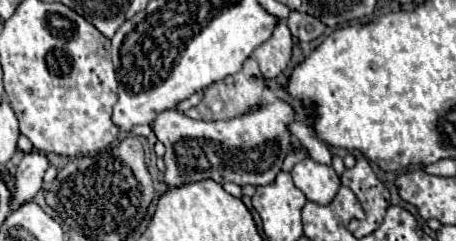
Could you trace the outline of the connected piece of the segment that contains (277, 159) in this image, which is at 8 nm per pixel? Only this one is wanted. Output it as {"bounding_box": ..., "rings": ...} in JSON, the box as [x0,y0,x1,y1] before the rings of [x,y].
{"bounding_box":[152,98,294,186],"rings":[[[280,98],[272,104],[264,104],[256,112],[222,122],[192,120],[182,112],[164,110],[154,118],[152,130],[166,146],[166,184],[182,186],[204,178],[212,178],[214,182],[234,182],[238,186],[272,184],[282,170],[284,158],[292,150],[294,136],[288,126],[294,122],[294,116],[294,108]]]}

